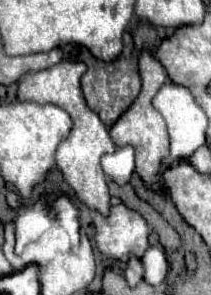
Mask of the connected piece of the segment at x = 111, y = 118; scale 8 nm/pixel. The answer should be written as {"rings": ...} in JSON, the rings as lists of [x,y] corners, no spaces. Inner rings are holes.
{"rings":[[[125,34],[125,48],[121,52],[121,56],[111,64],[93,58],[87,48],[77,46],[77,44],[63,46],[63,54],[65,54],[67,60],[77,58],[77,60],[87,64],[87,72],[81,78],[81,90],[83,90],[85,102],[93,112],[99,114],[99,118],[103,120],[103,124],[107,128],[113,126],[119,120],[119,116],[133,104],[133,100],[137,98],[137,94],[141,90],[141,78],[139,78],[139,72],[137,72],[137,54],[135,54],[135,48],[133,48],[133,38],[129,34]]]}

